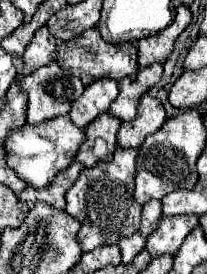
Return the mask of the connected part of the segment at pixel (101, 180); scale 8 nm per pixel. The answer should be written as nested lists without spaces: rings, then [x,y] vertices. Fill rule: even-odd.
[[[115,149],[111,163],[97,163],[91,169],[83,169],[79,179],[67,193],[65,211],[81,223],[77,243],[83,253],[89,253],[103,245],[117,245],[123,237],[137,233],[141,225],[141,205],[135,201],[135,159],[137,149]]]

